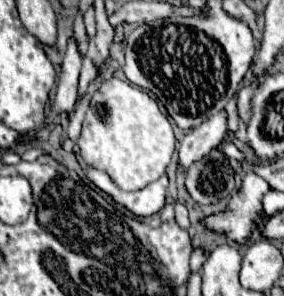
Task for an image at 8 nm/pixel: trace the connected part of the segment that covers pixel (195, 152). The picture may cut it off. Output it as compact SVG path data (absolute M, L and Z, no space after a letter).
M220 111L218 115L210 117L196 129L192 129L180 145L180 167L182 171L188 171L188 167L196 161L200 161L204 155L208 155L214 147L220 145L222 137L226 133L226 113Z

